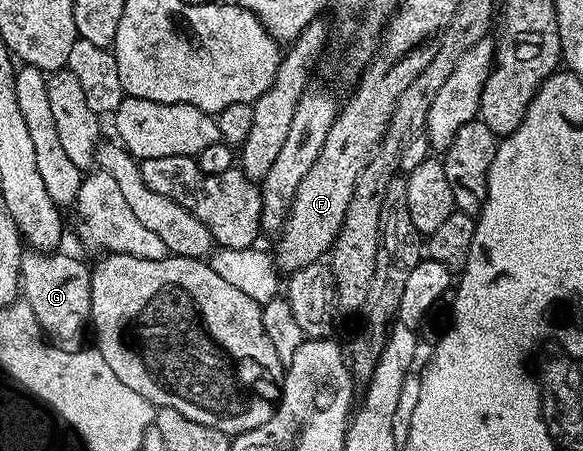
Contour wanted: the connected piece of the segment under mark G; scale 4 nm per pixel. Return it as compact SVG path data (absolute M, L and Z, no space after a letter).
M28 249L19 260L19 280L21 283L21 298L33 308L39 326L44 335L65 352L84 349L83 329L86 331L91 317L91 272L88 263L78 262L67 254L60 252L40 252Z

